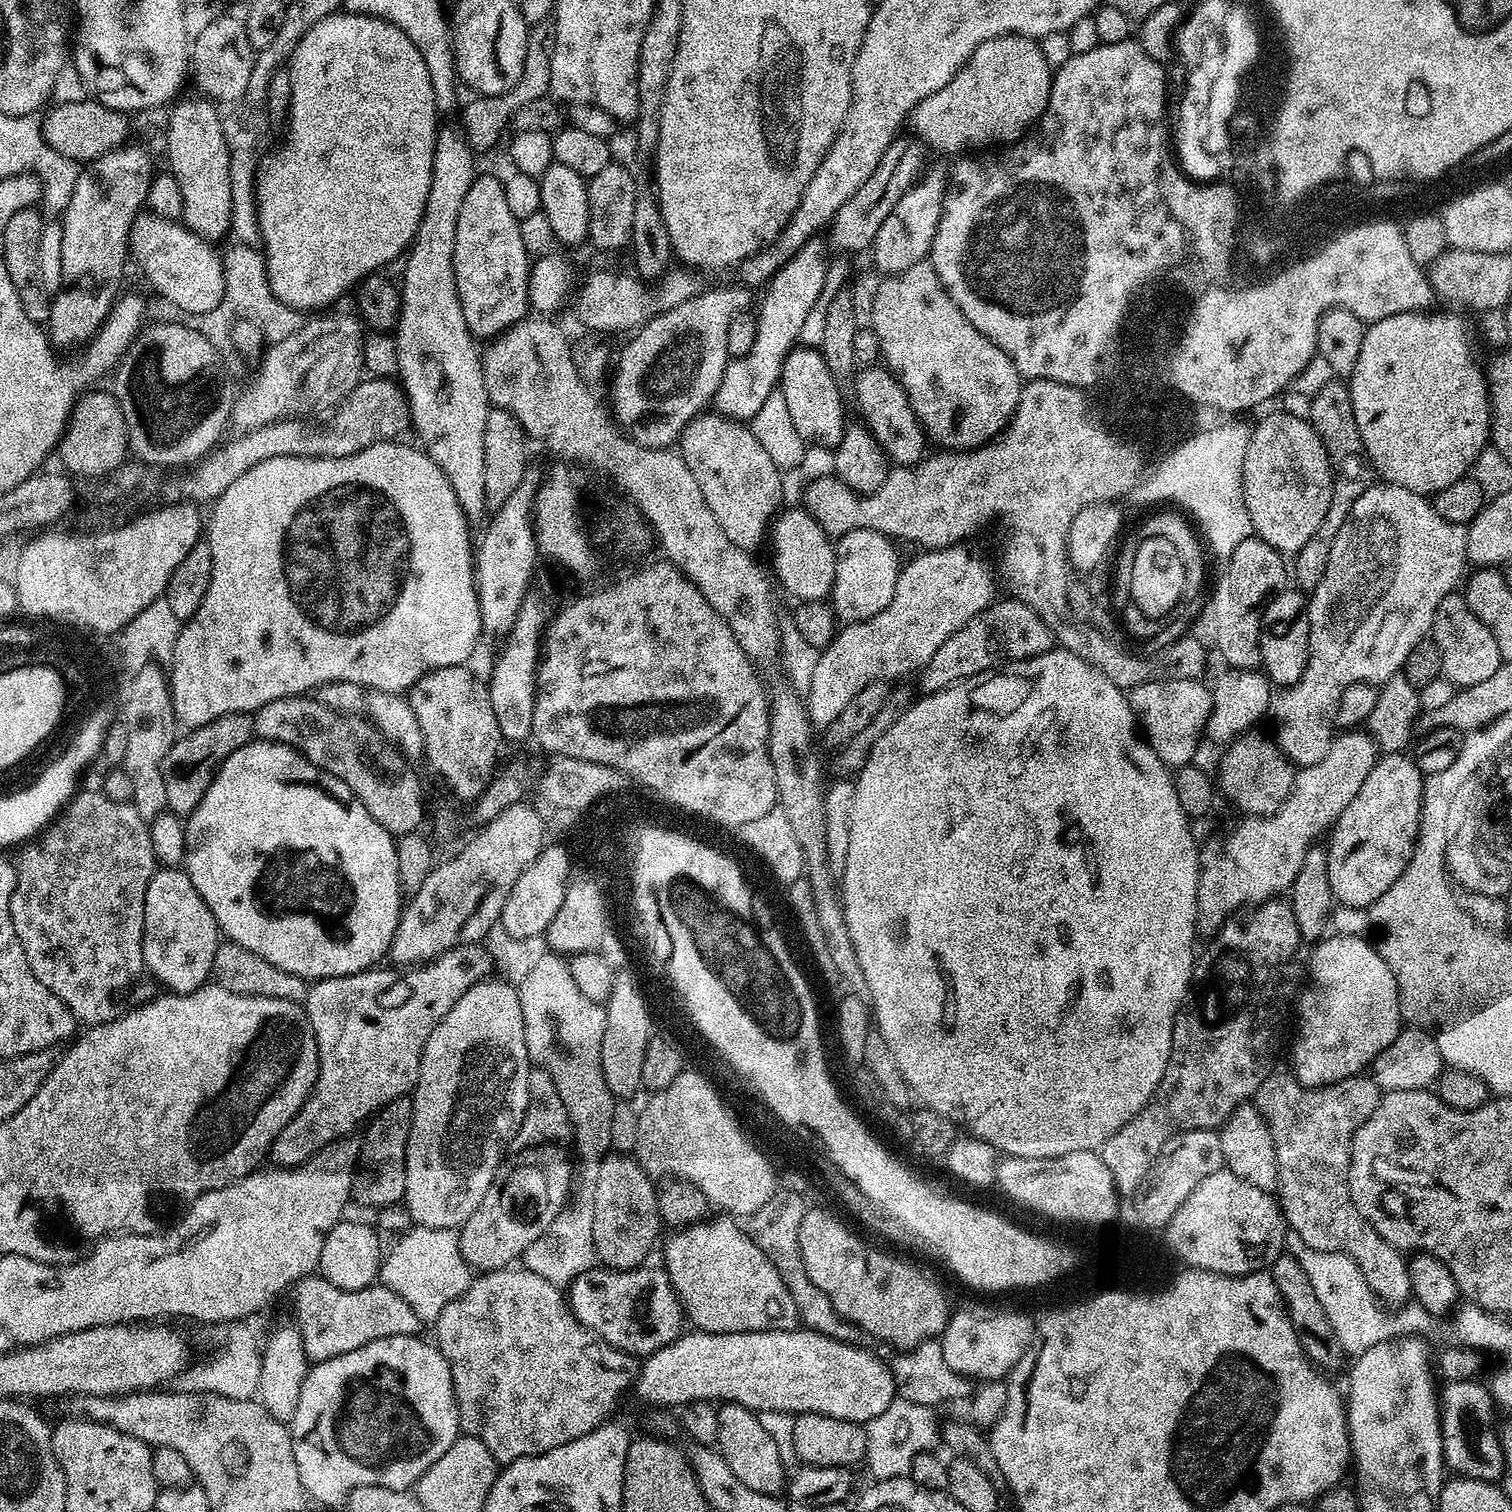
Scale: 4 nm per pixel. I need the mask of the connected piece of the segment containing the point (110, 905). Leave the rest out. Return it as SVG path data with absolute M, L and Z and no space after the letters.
M99 790L93 792L77 791L66 807L33 839L19 849L20 860L15 861L16 885L14 894L10 898L10 918L14 922L14 930L22 942L22 950L26 950L26 962L30 962L30 970L34 970L34 978L46 986L74 1014L74 1018L81 1025L105 1024L116 1019L118 1009L112 1005L116 992L124 987L127 989L133 982L141 979L140 972L144 966L144 915L146 914L146 886L150 886L150 878L158 870L158 861L154 854L154 846L150 842L149 821L138 814L138 810L130 802L114 802L106 798Z

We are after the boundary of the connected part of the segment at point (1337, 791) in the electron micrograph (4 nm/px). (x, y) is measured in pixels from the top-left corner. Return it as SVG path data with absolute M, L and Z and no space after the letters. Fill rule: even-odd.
M1344 730L1333 739L1330 750L1326 750L1326 758L1314 766L1300 768L1292 783L1286 802L1269 816L1245 815L1232 829L1228 836L1221 840L1212 840L1200 848L1200 877L1198 878L1198 914L1196 926L1201 933L1215 934L1223 926L1225 920L1239 913L1245 906L1255 906L1287 893L1291 889L1294 878L1298 878L1298 870L1302 870L1302 858L1317 843L1320 835L1335 824L1336 819L1354 802L1354 794L1362 790L1362 782L1366 782L1366 774L1374 770L1378 759L1378 749L1372 737L1364 730Z

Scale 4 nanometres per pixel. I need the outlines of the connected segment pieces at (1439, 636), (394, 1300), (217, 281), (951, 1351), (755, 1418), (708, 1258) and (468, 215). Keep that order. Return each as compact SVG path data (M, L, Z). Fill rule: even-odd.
M1459 591L1451 592L1442 602L1438 602L1438 610L1434 614L1430 639L1436 643L1442 654L1442 675L1456 688L1475 686L1477 682L1486 682L1494 670L1502 663L1498 654L1498 642L1494 642L1494 634L1470 610Z
M319 1274L303 1277L296 1281L291 1289L292 1312L296 1328L302 1334L302 1346L306 1350L309 1361L319 1362L338 1358L342 1354L350 1354L350 1350L358 1350L378 1338L387 1336L414 1336L422 1328L422 1322L414 1310L410 1310L410 1304L403 1300L394 1290L390 1290L379 1282L362 1290L342 1290L325 1280Z
M149 212L140 213L131 226L131 259L134 262L136 260L142 268L154 288L152 290L185 315L208 313L221 301L225 292L223 259L213 248L209 241L194 234L183 223L163 219Z
M976 1304L973 1308L960 1308L948 1317L948 1324L939 1337L942 1346L942 1358L946 1358L946 1366L958 1374L967 1376L976 1382L986 1380L1004 1380L1012 1367L1026 1354L1030 1342L1036 1333L1036 1324L1024 1312L1011 1312L1008 1308L991 1308L988 1304Z
M724 1402L717 1407L718 1438L715 1447L718 1449L726 1466L734 1470L735 1476L750 1490L758 1490L761 1494L780 1496L786 1488L786 1466L782 1462L782 1454L774 1443L774 1438L762 1426L759 1415L751 1412L746 1406Z
M728 1214L678 1228L664 1244L662 1267L680 1299L687 1323L702 1332L769 1332L793 1330L798 1317L794 1298L774 1270L774 1262L758 1250L747 1231Z
M477 175L470 190L466 190L466 198L462 202L462 210L458 210L458 230L454 234L454 282L462 318L477 341L487 342L501 336L507 328L513 328L519 320L529 315L528 279L530 257L526 246L522 246L522 238L518 234L520 221L510 214L510 206L506 202L506 190L503 179L498 175Z

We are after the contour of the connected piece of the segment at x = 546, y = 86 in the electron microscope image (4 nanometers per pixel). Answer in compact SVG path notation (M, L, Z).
M545 22L534 24L528 30L528 49L525 56L525 68L517 84L505 93L497 96L480 96L472 98L464 108L464 113L458 121L459 127L464 133L465 140L473 149L492 148L500 140L500 135L512 122L512 116L516 110L521 109L526 102L547 97L550 92L550 58L554 58L554 42L556 41L555 23Z

